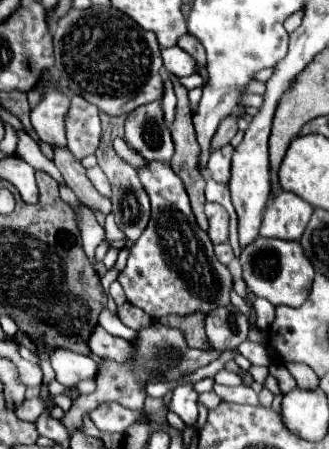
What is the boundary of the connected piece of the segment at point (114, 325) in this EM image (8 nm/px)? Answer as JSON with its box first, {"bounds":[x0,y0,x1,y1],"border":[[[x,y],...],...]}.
{"bounds":[99,307,137,341],"border":[[[103,307],[103,313],[101,313],[101,317],[99,317],[99,325],[105,327],[109,333],[119,335],[119,337],[123,337],[123,339],[127,339],[127,341],[133,341],[133,339],[137,337],[137,331],[127,329],[127,327],[119,321],[119,317],[117,317],[111,309],[107,309],[107,307]]]}

